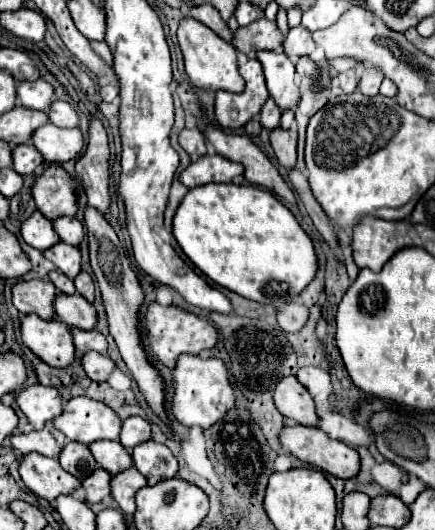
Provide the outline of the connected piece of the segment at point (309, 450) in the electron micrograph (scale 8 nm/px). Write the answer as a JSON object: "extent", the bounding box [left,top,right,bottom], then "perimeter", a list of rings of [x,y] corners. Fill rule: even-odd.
{"extent":[279,425,359,479],"perimeter":[[[285,425],[279,435],[287,453],[295,455],[307,465],[319,467],[341,479],[351,479],[359,473],[359,455],[343,441],[333,441],[317,427]]]}

